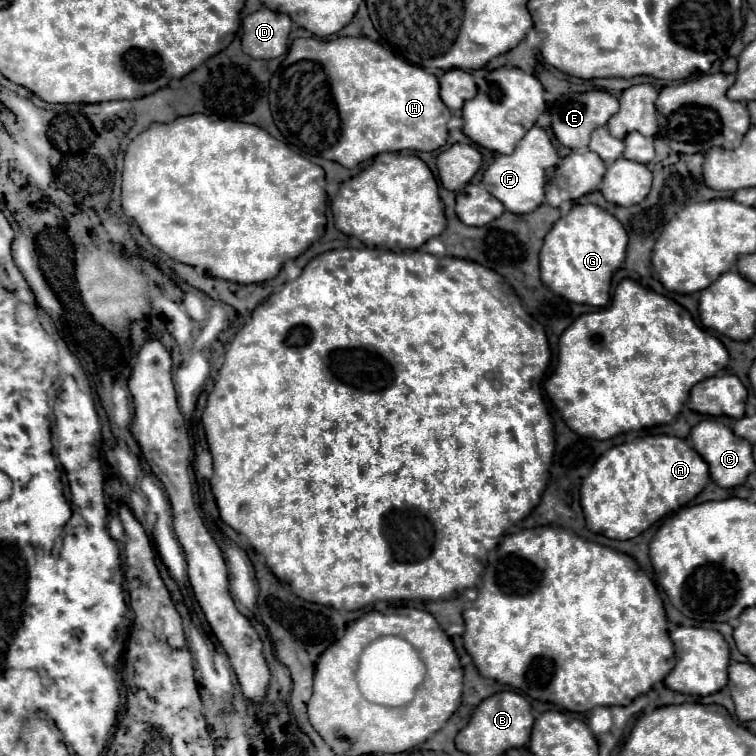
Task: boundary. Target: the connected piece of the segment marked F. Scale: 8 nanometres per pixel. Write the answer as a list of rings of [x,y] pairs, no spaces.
[[[533,126],[515,146],[513,154],[499,156],[485,172],[483,186],[497,200],[503,202],[505,210],[513,214],[531,214],[545,202],[545,172],[555,168],[559,162],[559,154],[553,148],[547,132],[539,126]]]

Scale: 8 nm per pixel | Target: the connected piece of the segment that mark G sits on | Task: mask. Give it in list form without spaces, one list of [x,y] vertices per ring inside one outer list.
[[[575,204],[571,212],[559,218],[545,236],[539,254],[541,280],[557,296],[569,302],[603,308],[611,300],[611,278],[625,262],[627,240],[625,228],[613,214],[595,204]]]

